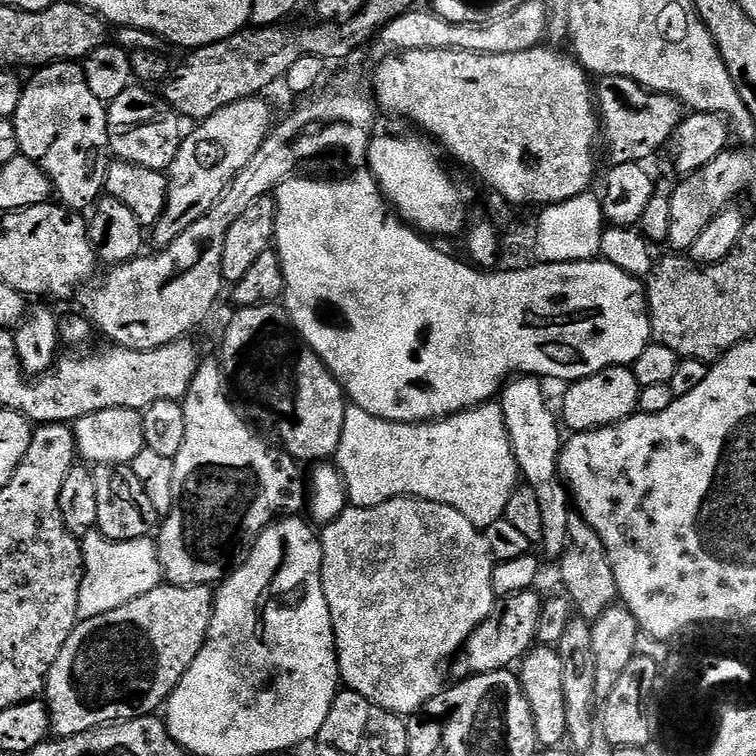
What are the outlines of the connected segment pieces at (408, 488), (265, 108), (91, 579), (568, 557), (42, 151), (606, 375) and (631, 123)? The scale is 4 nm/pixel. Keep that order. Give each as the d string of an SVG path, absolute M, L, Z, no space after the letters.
M496 402L427 424L399 424L350 406L334 464L345 480L353 508L373 508L399 496L412 496L454 506L481 530L504 519L506 502L518 487L516 459Z
M251 96L245 100L228 104L226 107L218 109L210 118L199 121L193 127L196 129L189 136L187 133L181 139L178 154L172 165L168 167L166 173L168 178L166 210L162 214L162 218L158 218L158 222L151 229L151 243L153 240L157 249L169 248L181 234L190 230L190 226L194 226L194 222L198 222L198 218L205 216L220 201L224 191L228 189L230 184L234 182L234 178L242 170L242 166L246 166L246 162L250 162L250 158L254 158L254 154L258 154L262 142L273 127L272 108L260 96Z
M96 530L83 537L84 577L78 590L78 617L80 620L98 618L118 606L126 606L142 594L160 587L164 571L160 565L160 549L155 539L147 536L134 541L110 541Z
M574 514L570 518L570 538L566 550L558 561L560 580L564 583L563 591L570 597L573 609L589 622L595 622L607 608L617 603L620 591L618 582L614 582L614 570L602 538L591 528L584 517Z
M61 60L59 64L45 64L26 80L22 98L14 117L20 155L34 161L52 180L59 203L73 210L91 209L105 195L104 183L110 163L108 147L108 110L90 91L86 74L79 63Z
M628 366L598 370L598 374L571 381L565 388L568 389L558 407L558 416L569 433L589 432L611 424L621 424L627 416L636 415L640 406L641 386Z
M605 76L595 85L594 96L598 101L598 115L602 121L602 132L612 143L612 159L611 163L637 163L647 162L660 147L665 147L666 138L671 137L676 131L676 127L680 125L681 120L686 115L686 109L683 104L674 96L667 96L661 92L650 92L647 88L642 87L638 82L634 82L630 78L622 78L621 76Z

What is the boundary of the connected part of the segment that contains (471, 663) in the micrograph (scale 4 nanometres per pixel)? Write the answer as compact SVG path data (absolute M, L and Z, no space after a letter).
M536 590L503 597L499 601L498 610L493 611L486 622L482 622L482 626L474 630L474 634L470 634L451 665L451 675L453 672L457 681L466 680L470 676L481 676L487 672L503 672L523 660L537 643L536 631L541 603L542 596Z

